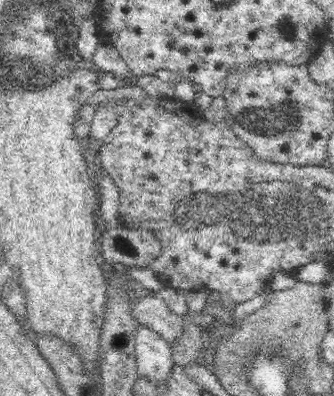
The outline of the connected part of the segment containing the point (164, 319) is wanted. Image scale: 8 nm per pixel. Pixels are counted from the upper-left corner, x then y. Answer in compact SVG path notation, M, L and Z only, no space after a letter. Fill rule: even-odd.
M148 291L148 295L134 298L132 314L139 324L144 324L158 332L171 346L182 335L186 323L184 316L174 314L159 293Z

